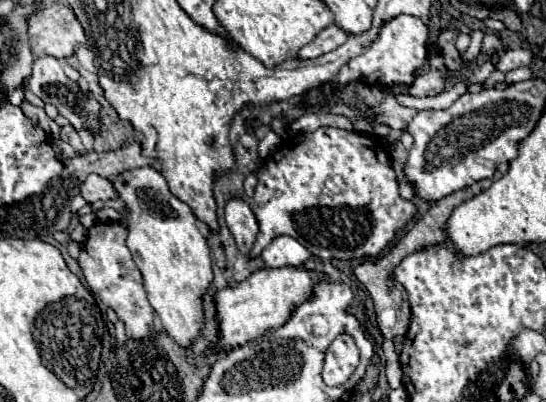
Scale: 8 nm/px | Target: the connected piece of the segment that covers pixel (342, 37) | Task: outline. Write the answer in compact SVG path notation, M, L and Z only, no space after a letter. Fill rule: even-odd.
M329 25L329 27L325 27L317 37L315 37L315 41L313 43L309 43L309 45L305 45L303 49L299 49L299 59L313 59L313 57L319 57L319 55L323 55L323 53L329 53L329 51L333 51L333 49L337 49L339 45L343 45L345 41L347 41L347 33L341 29L341 27L337 27L337 25Z

